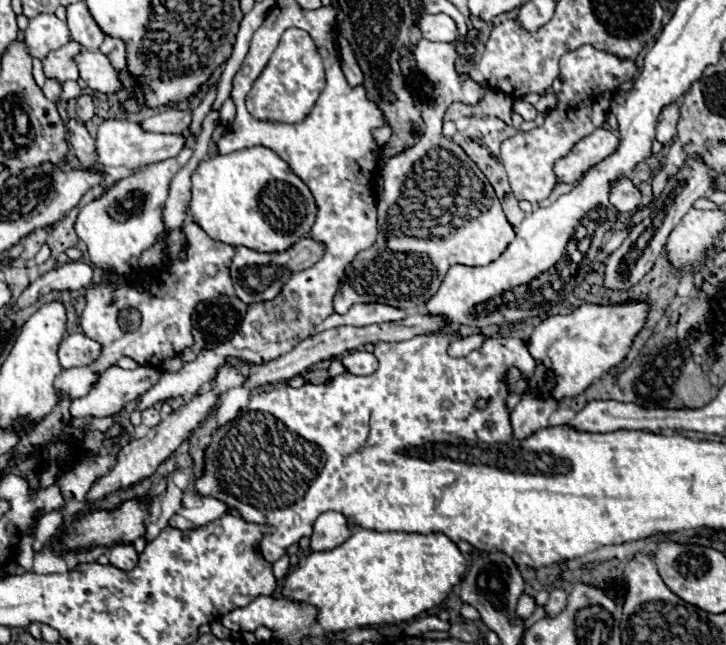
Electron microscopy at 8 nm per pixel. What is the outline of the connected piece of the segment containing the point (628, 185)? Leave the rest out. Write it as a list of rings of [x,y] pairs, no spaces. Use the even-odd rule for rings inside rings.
[[[624,179],[624,181],[618,181],[614,187],[612,187],[612,205],[620,211],[620,213],[628,213],[628,211],[634,211],[640,207],[640,199],[642,199],[642,193],[640,189],[630,181],[630,179]]]

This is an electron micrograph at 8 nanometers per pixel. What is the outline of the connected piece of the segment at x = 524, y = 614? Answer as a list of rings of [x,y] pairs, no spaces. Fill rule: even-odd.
[[[522,593],[520,599],[518,599],[518,605],[516,605],[516,613],[518,613],[522,619],[528,619],[534,611],[536,611],[536,603],[534,603],[534,599],[532,599],[530,595]]]

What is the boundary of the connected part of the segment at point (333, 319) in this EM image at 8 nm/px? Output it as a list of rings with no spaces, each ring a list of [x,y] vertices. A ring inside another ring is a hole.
[[[376,303],[376,305],[354,305],[346,315],[332,313],[328,319],[324,319],[316,327],[316,331],[340,327],[340,325],[364,327],[364,325],[374,325],[374,323],[382,323],[382,321],[398,321],[398,317],[406,317],[406,311],[390,307],[390,305],[380,305],[380,303]]]

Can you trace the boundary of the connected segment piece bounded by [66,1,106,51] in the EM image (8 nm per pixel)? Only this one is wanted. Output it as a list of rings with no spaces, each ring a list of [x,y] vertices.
[[[84,1],[68,5],[68,29],[74,41],[82,43],[88,51],[96,51],[104,41],[104,31],[92,19]]]

